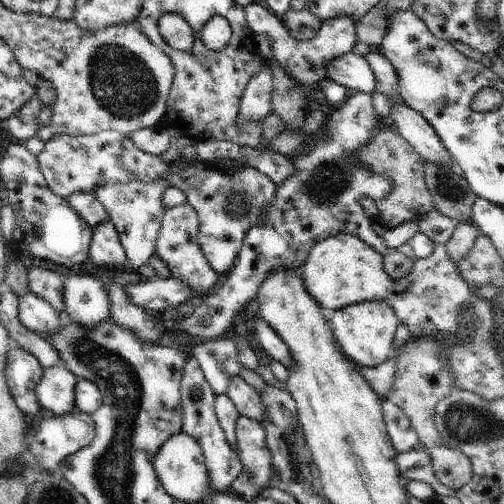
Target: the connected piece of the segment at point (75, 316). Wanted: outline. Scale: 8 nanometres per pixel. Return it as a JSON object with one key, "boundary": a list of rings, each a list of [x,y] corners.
{"boundary":[[[77,271],[65,272],[63,274],[65,276],[63,297],[66,310],[72,322],[88,327],[89,329],[95,329],[102,323],[105,323],[107,319],[112,320],[111,300],[102,281],[91,275],[80,276]]]}

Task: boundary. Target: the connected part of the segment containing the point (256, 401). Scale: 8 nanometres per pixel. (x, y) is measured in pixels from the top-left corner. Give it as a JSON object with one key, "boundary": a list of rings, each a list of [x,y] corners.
{"boundary":[[[239,375],[229,376],[227,394],[236,410],[246,418],[262,423],[265,419],[265,404],[262,397],[253,387],[248,385]]]}

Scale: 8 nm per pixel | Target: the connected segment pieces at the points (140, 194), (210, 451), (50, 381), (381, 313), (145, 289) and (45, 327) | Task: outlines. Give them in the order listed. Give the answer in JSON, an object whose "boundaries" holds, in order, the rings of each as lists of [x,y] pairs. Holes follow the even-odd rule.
{"boundaries":[[[[161,179],[153,183],[130,181],[129,183],[106,183],[94,193],[108,211],[109,220],[115,226],[121,245],[124,247],[129,268],[138,272],[155,254],[155,242],[165,211],[163,194],[168,188],[167,181]]],[[[188,354],[185,360],[179,391],[183,406],[182,432],[194,437],[202,447],[211,488],[214,491],[222,492],[230,490],[232,484],[236,483],[240,473],[244,472],[244,464],[240,460],[238,452],[232,450],[229,442],[226,440],[225,432],[222,430],[214,410],[216,394],[212,390],[211,384],[206,380],[202,372],[202,367],[194,355]],[[192,386],[200,386],[200,390],[202,390],[202,398],[200,401],[196,401],[191,396],[190,388]]],[[[65,366],[44,369],[37,386],[37,398],[53,416],[66,416],[76,410],[74,389],[79,380]]],[[[366,301],[333,311],[330,327],[337,344],[348,358],[360,367],[374,368],[390,358],[399,323],[388,301]]],[[[157,277],[154,280],[141,281],[126,286],[125,291],[127,297],[137,307],[154,312],[166,310],[168,306],[178,307],[188,299],[194,300],[196,296],[195,291],[187,284],[174,277],[168,279]]],[[[30,290],[20,300],[19,319],[28,330],[44,337],[59,331],[59,314],[50,303]]]]}

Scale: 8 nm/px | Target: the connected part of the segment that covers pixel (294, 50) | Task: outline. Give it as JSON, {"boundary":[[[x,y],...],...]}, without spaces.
{"boundary":[[[262,1],[250,3],[250,6],[245,8],[245,15],[249,27],[256,34],[264,32],[269,36],[276,60],[291,79],[304,87],[303,93],[308,101],[311,101],[310,92],[316,92],[316,84],[327,78],[326,67],[329,62],[349,53],[357,43],[356,23],[350,17],[336,17],[335,19],[325,20],[314,38],[299,41],[290,36],[288,29],[282,24],[280,18],[264,7]]]}

